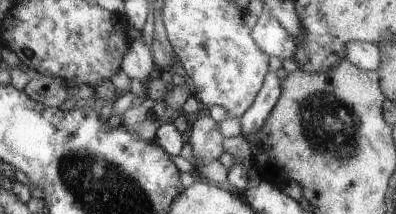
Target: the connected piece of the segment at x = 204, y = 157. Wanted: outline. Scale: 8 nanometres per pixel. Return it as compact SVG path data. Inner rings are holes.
M202 111L199 118L192 125L192 132L188 144L191 147L192 155L196 159L196 164L208 166L220 159L224 153L222 141L224 135L216 123L206 111Z

